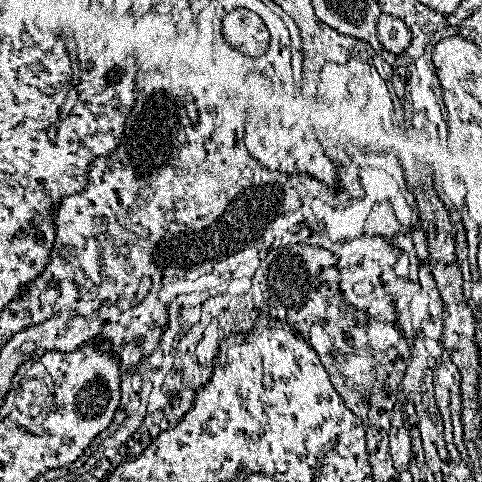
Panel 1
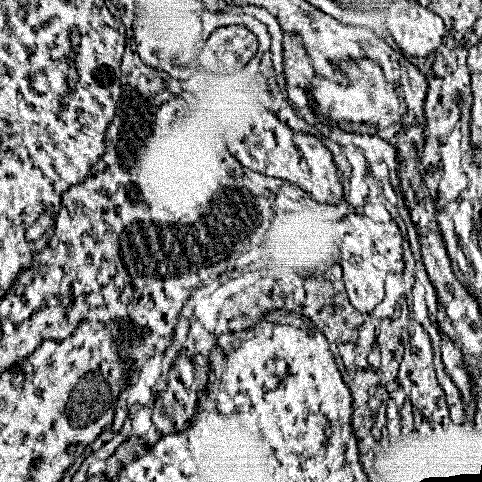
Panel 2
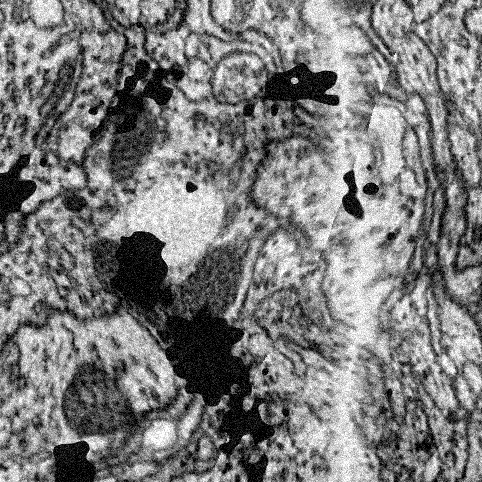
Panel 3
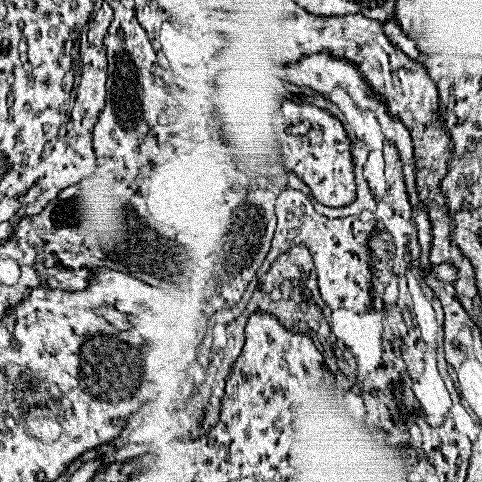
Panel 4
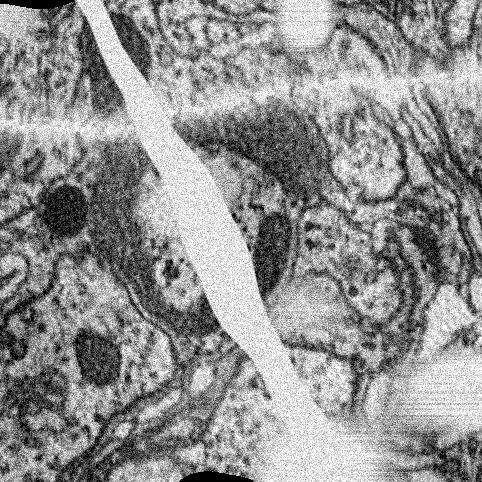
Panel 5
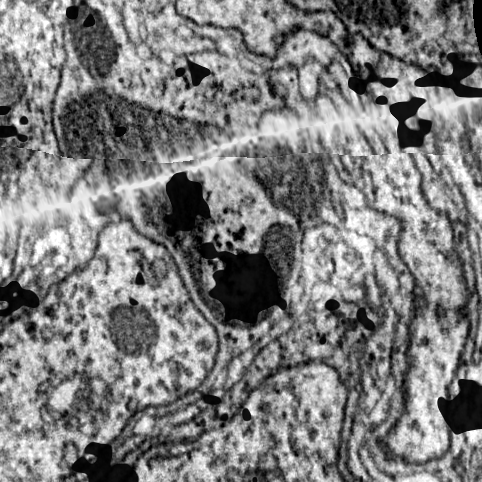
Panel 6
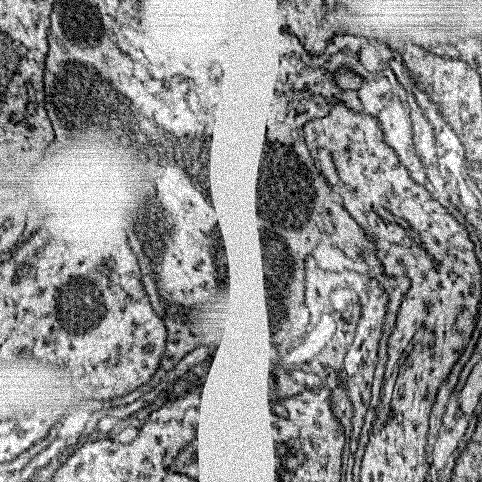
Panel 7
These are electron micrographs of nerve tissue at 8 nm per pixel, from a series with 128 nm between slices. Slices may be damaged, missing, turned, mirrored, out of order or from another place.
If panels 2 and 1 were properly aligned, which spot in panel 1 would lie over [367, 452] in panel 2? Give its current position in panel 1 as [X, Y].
[375, 467]

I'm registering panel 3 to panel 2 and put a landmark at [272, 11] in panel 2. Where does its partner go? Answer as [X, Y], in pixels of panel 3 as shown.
[278, 40]

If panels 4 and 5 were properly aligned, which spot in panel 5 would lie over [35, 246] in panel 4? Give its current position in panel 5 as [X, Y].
[38, 248]

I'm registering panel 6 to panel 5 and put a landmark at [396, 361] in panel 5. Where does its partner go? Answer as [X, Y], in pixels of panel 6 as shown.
[390, 373]

